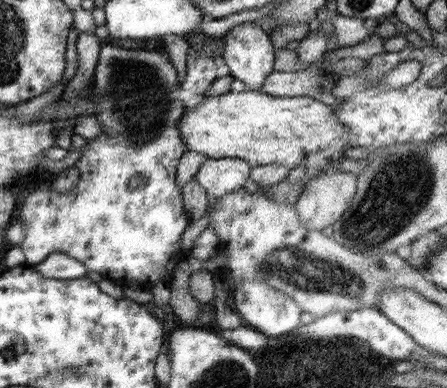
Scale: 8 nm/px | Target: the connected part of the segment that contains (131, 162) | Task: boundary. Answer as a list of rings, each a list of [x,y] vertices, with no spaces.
[[[101,46],[99,61],[93,74],[95,78],[92,79],[93,87],[97,91],[97,100],[95,100],[95,116],[100,123],[102,133],[87,141],[85,148],[83,148],[79,159],[75,162],[75,167],[79,169],[79,182],[74,185],[73,191],[55,192],[55,189],[45,190],[45,196],[39,196],[39,190],[33,190],[21,204],[19,208],[19,222],[25,224],[25,239],[21,241],[20,247],[25,254],[26,266],[33,266],[43,262],[51,253],[61,252],[79,260],[81,264],[85,265],[87,270],[99,272],[103,278],[118,282],[122,287],[126,287],[130,282],[137,282],[141,288],[151,290],[155,283],[167,283],[172,286],[173,276],[177,263],[190,254],[189,250],[179,248],[179,239],[183,237],[187,225],[189,225],[189,216],[187,216],[184,201],[180,194],[179,186],[177,186],[177,163],[181,159],[181,155],[187,150],[187,146],[182,140],[179,130],[177,130],[177,123],[183,115],[185,106],[180,99],[181,84],[177,80],[177,71],[172,65],[171,60],[163,55],[156,48],[151,50],[121,50],[119,46]]]

